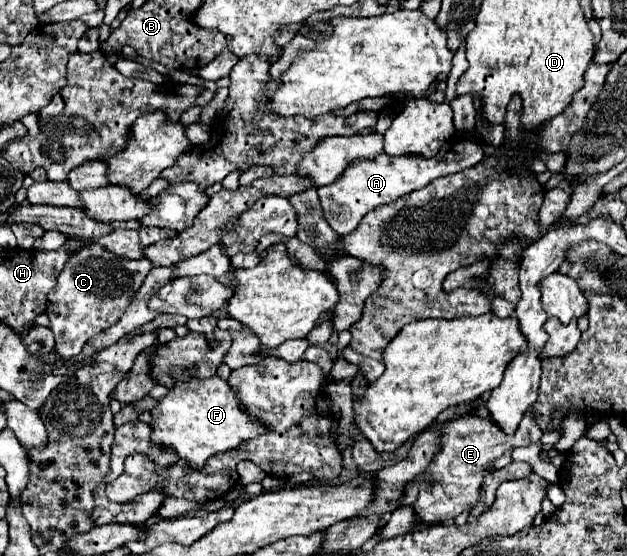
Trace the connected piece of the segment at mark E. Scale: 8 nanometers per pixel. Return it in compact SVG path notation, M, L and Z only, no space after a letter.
M528 408L524 414L518 430L512 436L506 436L506 432L488 416L462 416L456 418L452 424L442 430L442 450L432 458L428 472L434 476L436 484L432 490L426 490L426 486L420 486L418 500L414 502L416 516L424 524L436 524L456 518L462 512L468 512L480 502L480 488L484 478L492 472L492 462L496 462L502 454L520 448L536 444L542 438L542 430L536 424L534 408Z

